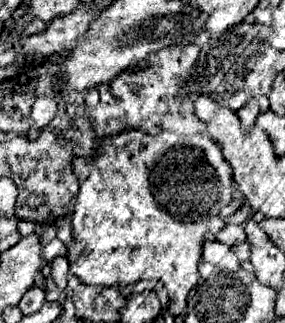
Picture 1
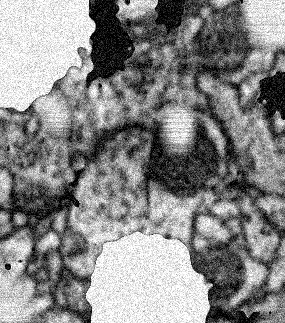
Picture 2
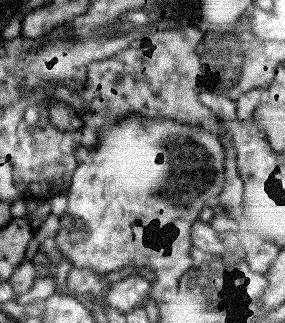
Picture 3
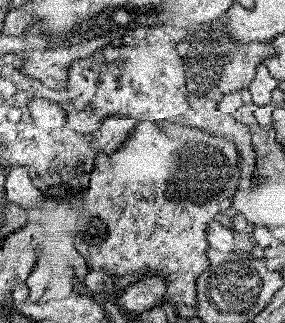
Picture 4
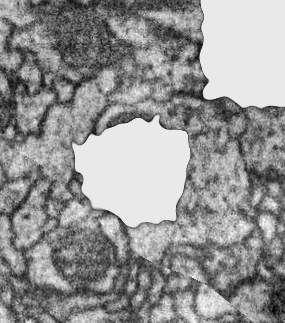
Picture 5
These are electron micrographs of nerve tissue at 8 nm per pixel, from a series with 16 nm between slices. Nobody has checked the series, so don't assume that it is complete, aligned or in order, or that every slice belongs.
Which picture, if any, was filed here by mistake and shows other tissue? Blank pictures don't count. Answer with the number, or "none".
none

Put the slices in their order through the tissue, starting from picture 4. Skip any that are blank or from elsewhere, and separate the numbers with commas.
4, 3, 2, 1, 5

